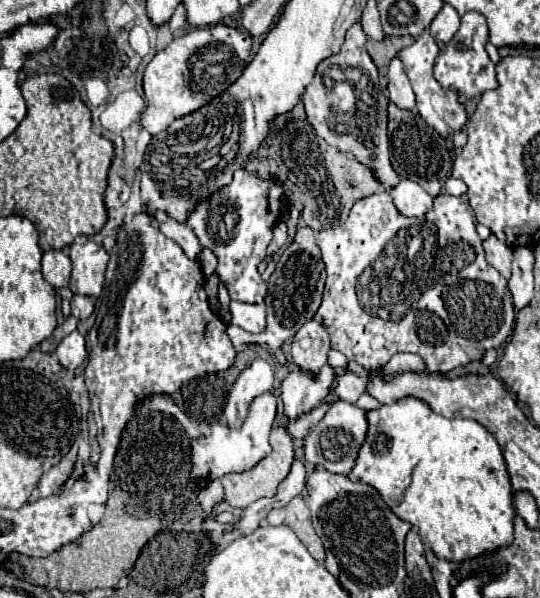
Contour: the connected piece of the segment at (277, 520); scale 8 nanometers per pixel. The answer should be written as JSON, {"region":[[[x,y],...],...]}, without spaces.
{"region":[[[296,496],[288,506],[284,508],[278,508],[278,510],[272,510],[268,514],[268,524],[284,524],[284,526],[290,526],[296,536],[302,540],[302,544],[308,548],[308,552],[318,560],[318,562],[324,562],[324,548],[322,548],[322,540],[318,538],[318,534],[314,532],[312,528],[312,522],[310,522],[310,512],[308,512],[308,506],[304,502],[302,496]]]}

